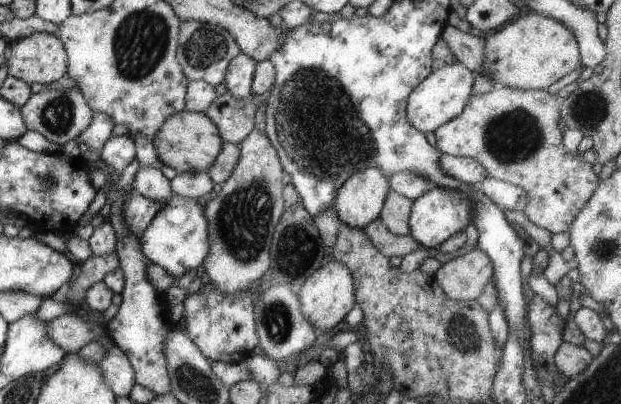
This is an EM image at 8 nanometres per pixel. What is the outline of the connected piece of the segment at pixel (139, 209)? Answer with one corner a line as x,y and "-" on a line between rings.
138,193
125,200
122,210
127,230
140,237
154,216
162,209
163,203
144,197

